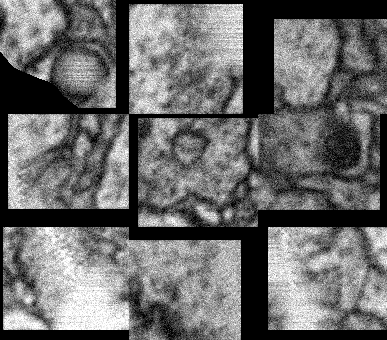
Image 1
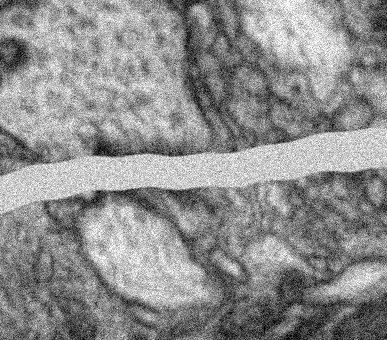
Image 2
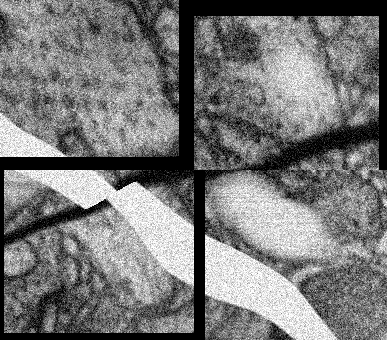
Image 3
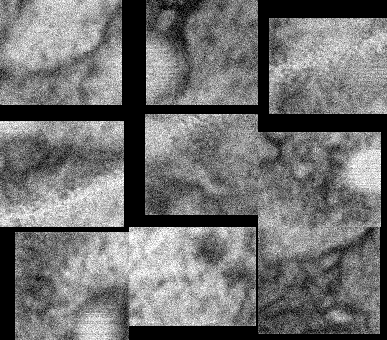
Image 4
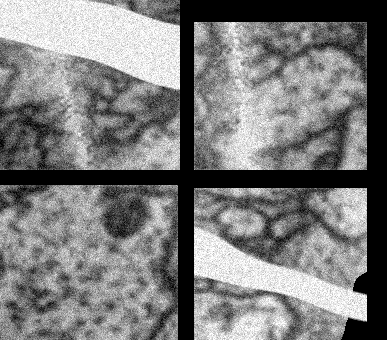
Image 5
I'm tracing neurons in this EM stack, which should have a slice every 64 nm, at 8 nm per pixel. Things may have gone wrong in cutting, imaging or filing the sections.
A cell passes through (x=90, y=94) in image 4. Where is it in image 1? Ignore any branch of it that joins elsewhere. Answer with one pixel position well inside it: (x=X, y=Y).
(x=39, y=200)

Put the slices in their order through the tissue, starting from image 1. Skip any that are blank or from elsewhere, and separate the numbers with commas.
1, 4, 2, 5, 3

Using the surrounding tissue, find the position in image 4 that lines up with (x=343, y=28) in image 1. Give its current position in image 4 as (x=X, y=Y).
(x=77, y=173)

